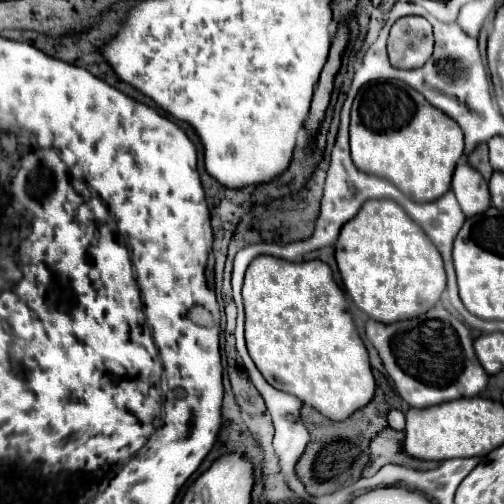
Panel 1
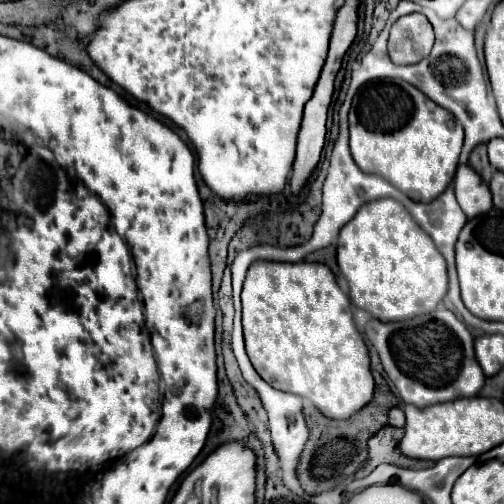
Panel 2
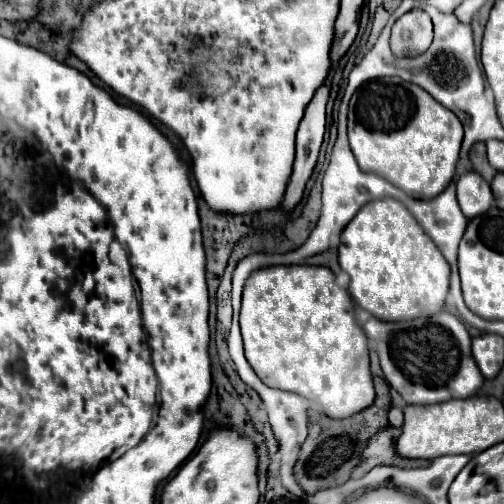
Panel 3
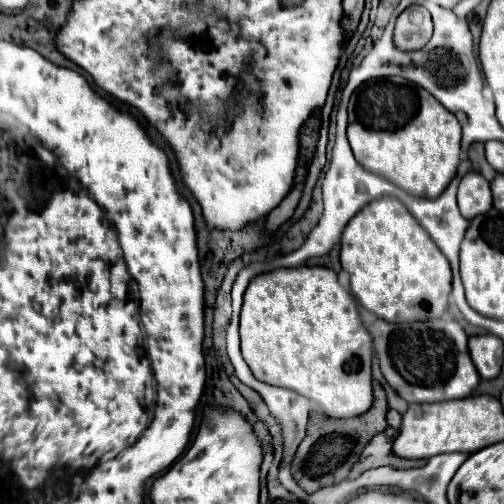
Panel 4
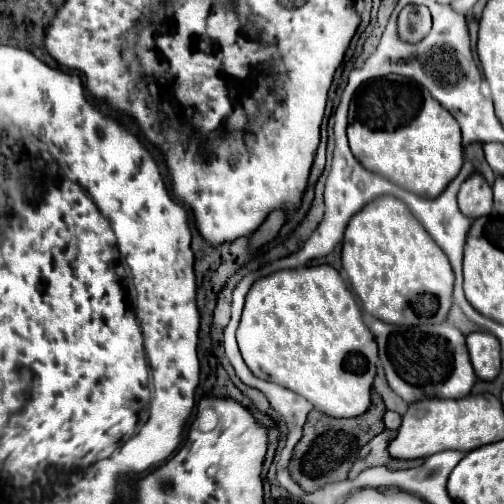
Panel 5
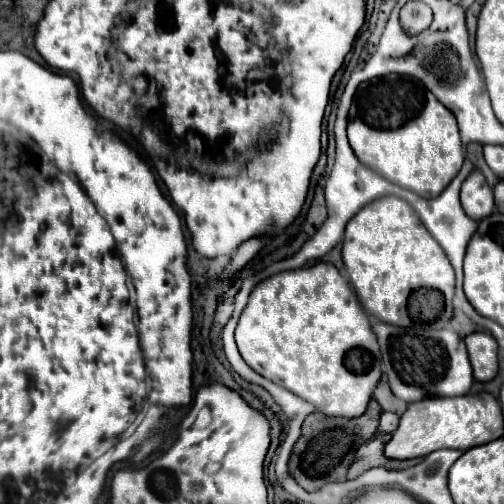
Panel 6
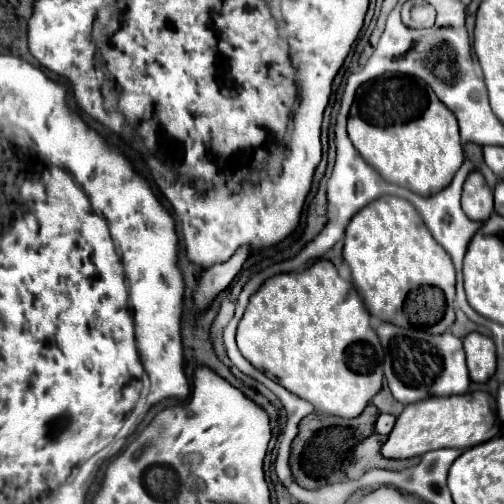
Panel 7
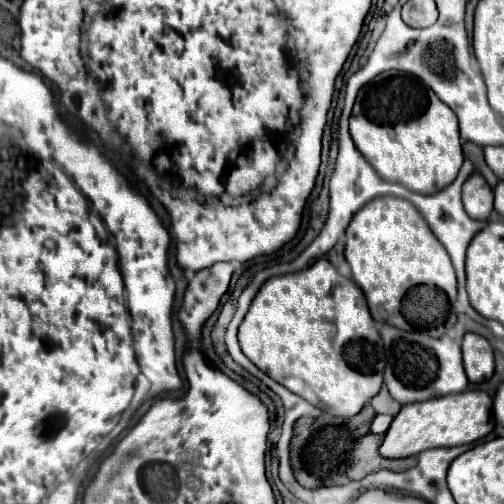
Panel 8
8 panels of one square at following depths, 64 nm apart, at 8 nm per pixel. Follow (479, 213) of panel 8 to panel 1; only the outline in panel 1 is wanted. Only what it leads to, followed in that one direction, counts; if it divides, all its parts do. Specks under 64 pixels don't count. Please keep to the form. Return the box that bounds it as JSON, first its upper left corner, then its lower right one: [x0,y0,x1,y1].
[452,162,490,216]

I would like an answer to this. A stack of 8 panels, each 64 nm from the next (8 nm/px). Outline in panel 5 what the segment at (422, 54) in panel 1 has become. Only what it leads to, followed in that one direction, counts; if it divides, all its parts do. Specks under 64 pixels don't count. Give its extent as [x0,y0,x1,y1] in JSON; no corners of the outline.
[398,4,432,42]

